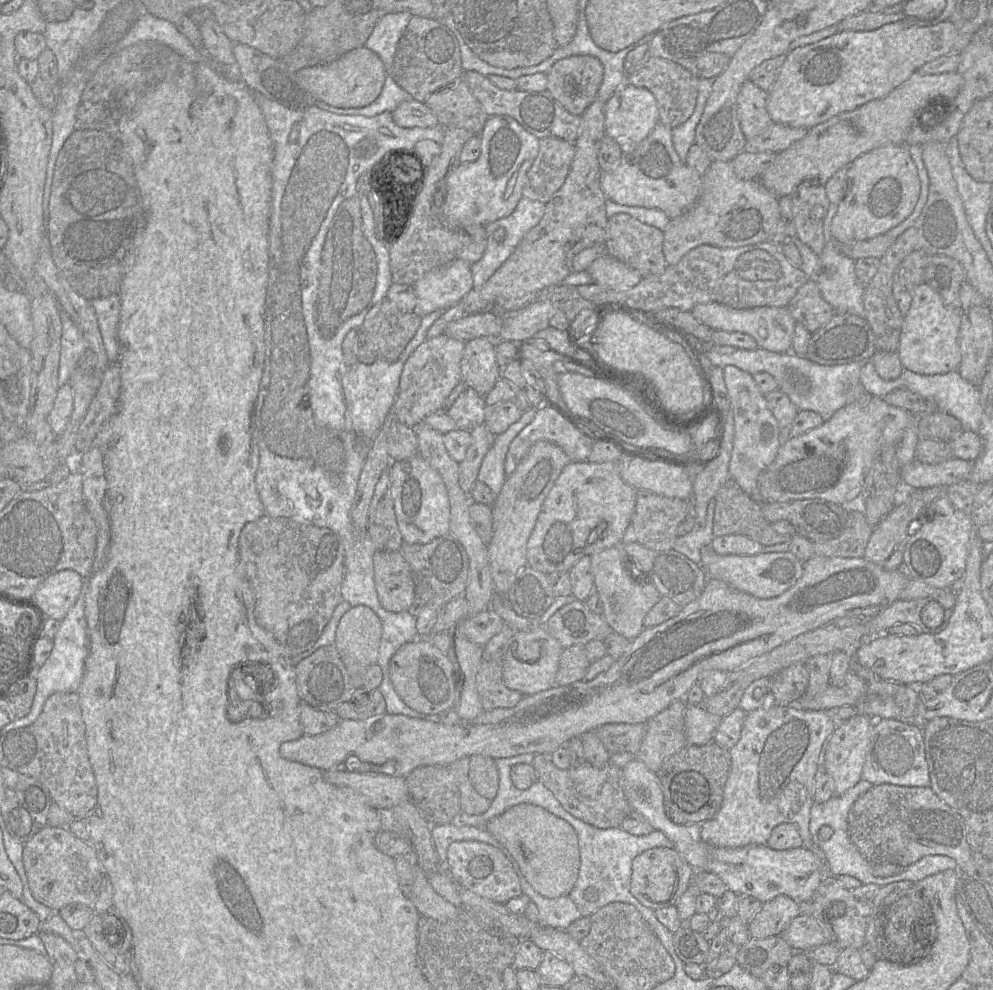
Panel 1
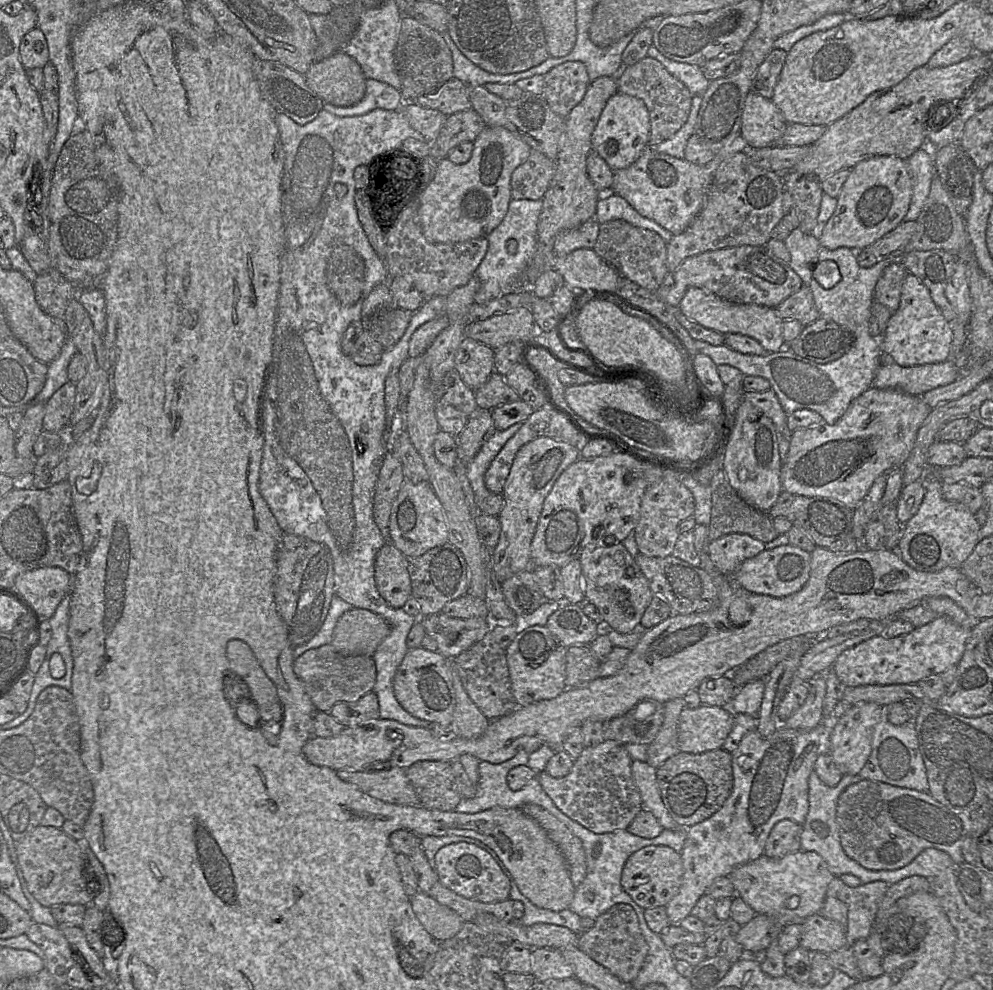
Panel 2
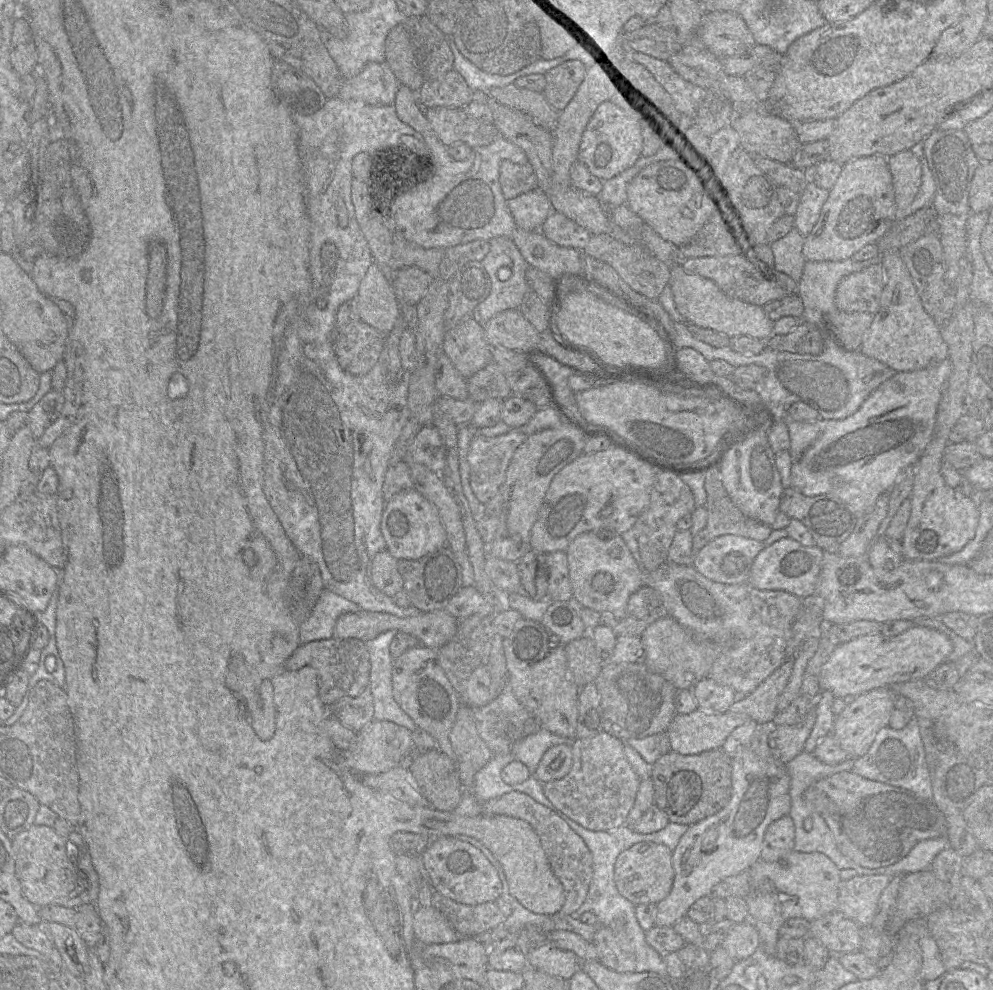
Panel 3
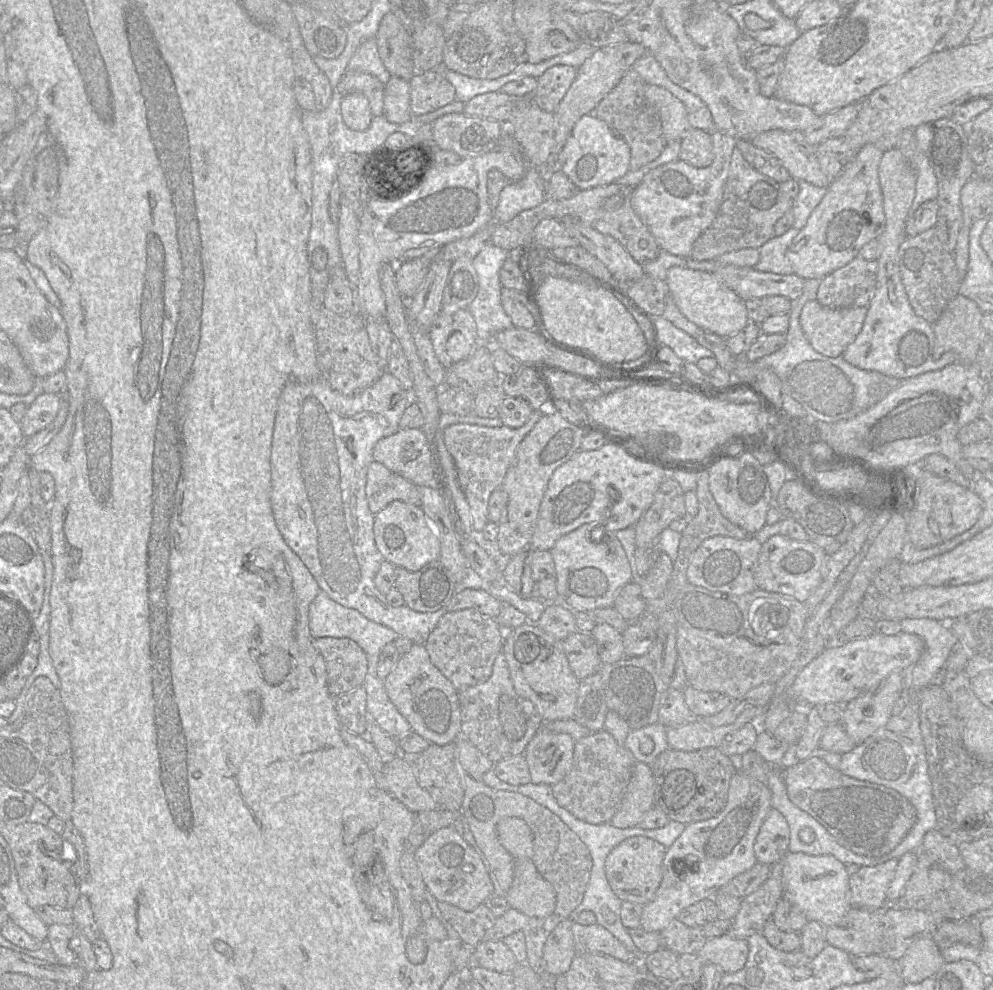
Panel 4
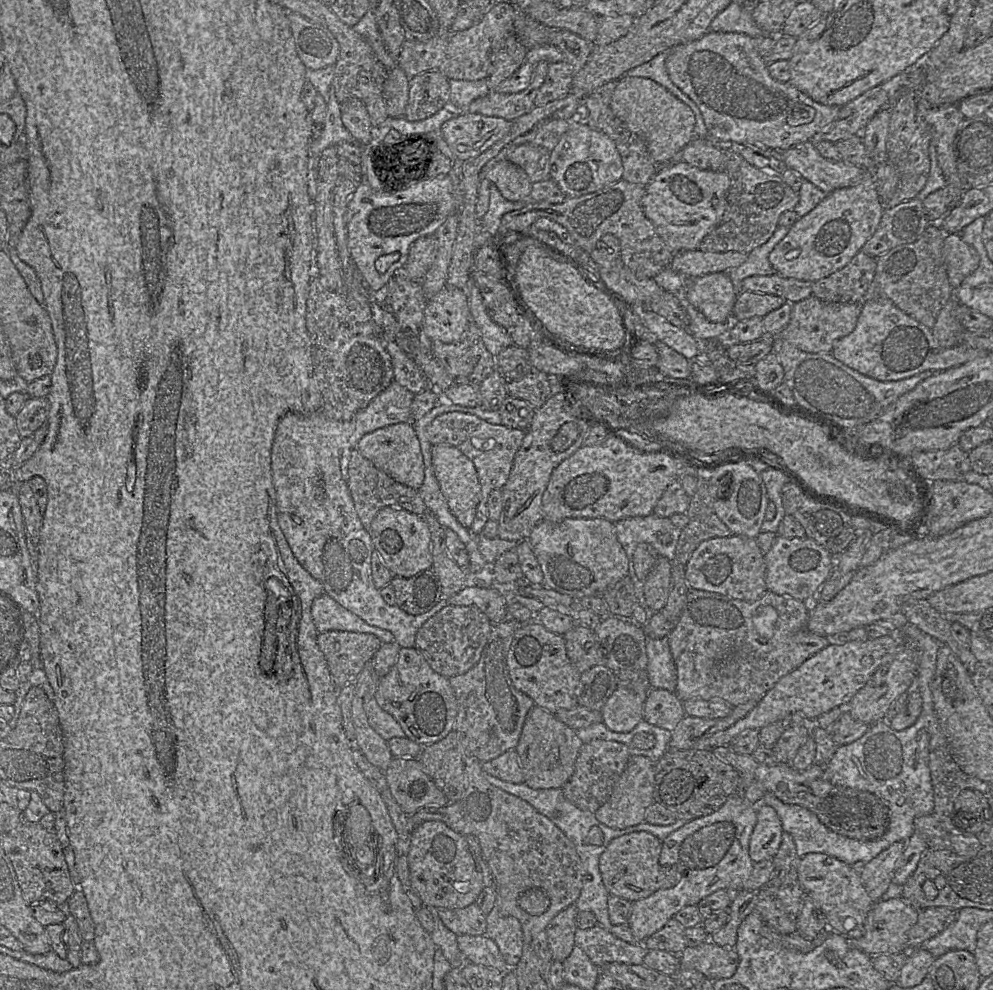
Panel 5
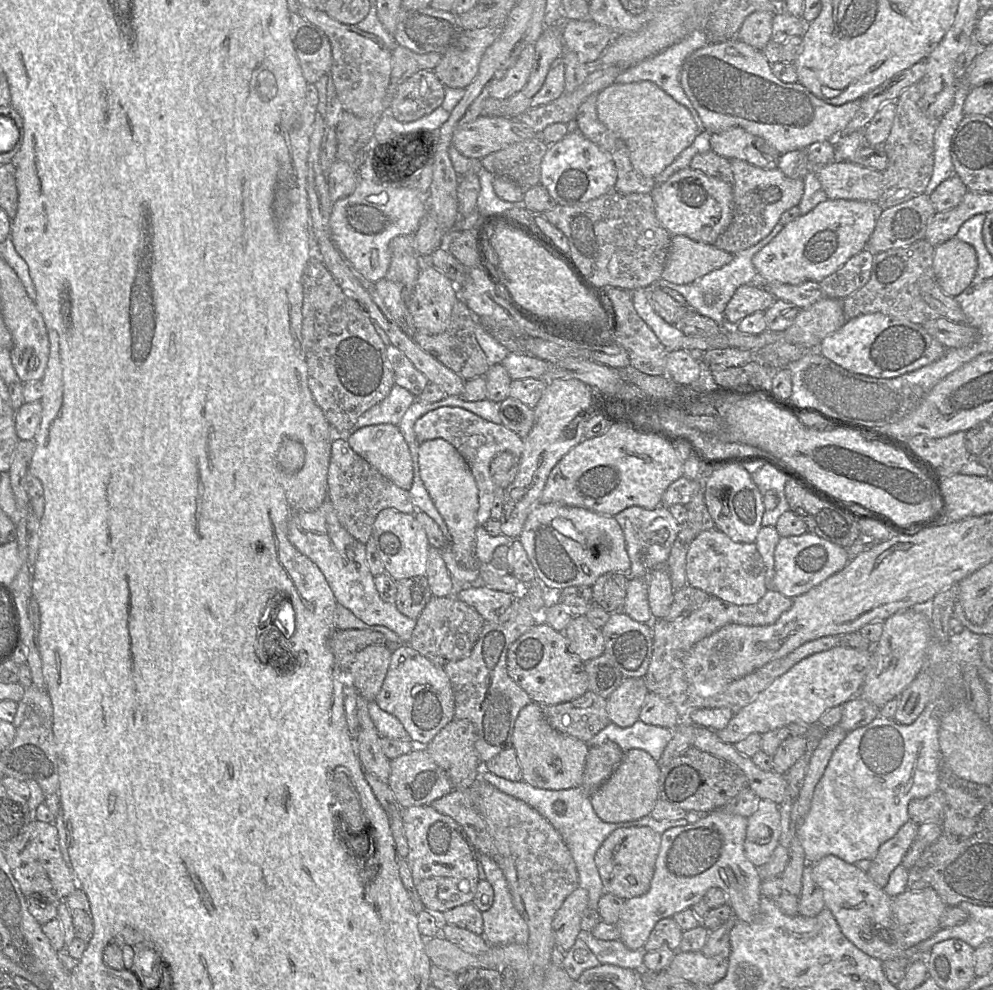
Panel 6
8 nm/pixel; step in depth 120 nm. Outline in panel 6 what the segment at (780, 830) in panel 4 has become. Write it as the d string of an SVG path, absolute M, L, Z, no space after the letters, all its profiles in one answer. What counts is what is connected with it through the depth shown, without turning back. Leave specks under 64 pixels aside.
M759 799L757 809L747 818L744 851L747 859L758 868L769 860L779 845L781 825L779 804Z

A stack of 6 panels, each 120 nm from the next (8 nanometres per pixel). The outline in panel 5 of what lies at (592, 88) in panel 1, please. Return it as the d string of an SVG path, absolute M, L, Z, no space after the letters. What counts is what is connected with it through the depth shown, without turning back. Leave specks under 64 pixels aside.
M565 61L549 63L545 80L535 97L535 107L560 99L570 93L574 78L572 67Z

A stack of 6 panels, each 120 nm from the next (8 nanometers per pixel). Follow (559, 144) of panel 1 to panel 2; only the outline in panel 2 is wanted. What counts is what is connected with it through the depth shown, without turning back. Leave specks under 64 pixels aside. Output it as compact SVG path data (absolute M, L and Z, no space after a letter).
M532 149L527 160L512 173L510 182L512 199L542 199L555 172L556 161Z

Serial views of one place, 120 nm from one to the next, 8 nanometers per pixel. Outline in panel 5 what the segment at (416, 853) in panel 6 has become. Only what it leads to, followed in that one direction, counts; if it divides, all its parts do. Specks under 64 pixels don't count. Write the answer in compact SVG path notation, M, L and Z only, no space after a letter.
M427 821L414 828L409 837L407 851L411 885L420 897L423 906L437 909L461 909L475 903L484 888L480 864L474 859L474 854L465 836L450 829L440 821Z

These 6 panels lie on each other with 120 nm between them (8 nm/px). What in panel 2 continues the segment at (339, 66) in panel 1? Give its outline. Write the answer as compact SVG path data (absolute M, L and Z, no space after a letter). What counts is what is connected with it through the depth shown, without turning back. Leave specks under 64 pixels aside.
M339 51L319 62L313 62L305 73L308 86L321 98L336 106L354 106L359 103L366 92L366 80L359 63L343 51Z

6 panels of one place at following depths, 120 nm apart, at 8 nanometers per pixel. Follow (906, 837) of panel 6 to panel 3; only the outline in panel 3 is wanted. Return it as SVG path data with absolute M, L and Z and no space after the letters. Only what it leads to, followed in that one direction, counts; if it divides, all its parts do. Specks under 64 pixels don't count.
M857 875L839 884L837 910L862 929L872 925L879 898L891 876Z

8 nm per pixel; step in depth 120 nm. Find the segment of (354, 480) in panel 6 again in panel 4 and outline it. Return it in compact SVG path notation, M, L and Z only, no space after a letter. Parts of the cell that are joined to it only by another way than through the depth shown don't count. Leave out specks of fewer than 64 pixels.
M372 461L368 467L365 492L373 514L377 514L395 500L421 506L418 487L377 461Z

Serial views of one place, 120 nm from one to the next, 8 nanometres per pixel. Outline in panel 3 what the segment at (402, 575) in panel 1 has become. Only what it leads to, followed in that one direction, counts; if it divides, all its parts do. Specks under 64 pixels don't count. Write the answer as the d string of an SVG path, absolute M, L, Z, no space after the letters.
M386 549L375 555L371 565L373 584L391 598L403 589L403 579L397 565L398 559Z

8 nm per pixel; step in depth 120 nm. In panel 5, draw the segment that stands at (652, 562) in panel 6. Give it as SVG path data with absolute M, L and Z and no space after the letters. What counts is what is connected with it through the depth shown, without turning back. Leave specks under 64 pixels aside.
M651 513L648 516L626 518L614 523L614 525L617 538L625 550L626 556L628 558L628 576L631 578L633 583L637 601L641 604L642 607L648 610L649 614L652 614L653 612L648 609L644 599L644 582L641 581L635 573L633 563L634 551L639 543L648 543L655 548L660 556L664 556L672 561L675 558L676 546L679 540L681 529L676 527L669 518L659 517L654 513Z

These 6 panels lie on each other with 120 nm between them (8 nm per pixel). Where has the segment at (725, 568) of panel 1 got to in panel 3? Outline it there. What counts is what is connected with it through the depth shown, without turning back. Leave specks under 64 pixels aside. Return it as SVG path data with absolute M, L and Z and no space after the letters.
M789 537L765 547L754 559L746 583L758 590L784 591L800 599L815 593L821 570L823 551L813 545L806 547Z

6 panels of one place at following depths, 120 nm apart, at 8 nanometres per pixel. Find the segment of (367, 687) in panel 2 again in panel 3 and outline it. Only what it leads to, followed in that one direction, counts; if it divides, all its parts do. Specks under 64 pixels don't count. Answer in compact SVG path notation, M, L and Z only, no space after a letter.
M322 639L301 644L287 659L285 667L297 671L304 666L315 669L322 703L329 707L342 697L357 697L369 685L370 658L365 642L358 639Z

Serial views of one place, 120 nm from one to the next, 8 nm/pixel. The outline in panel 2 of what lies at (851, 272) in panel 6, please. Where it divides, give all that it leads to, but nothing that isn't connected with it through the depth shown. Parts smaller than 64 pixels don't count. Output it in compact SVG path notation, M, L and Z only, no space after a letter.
M892 262L886 266L876 283L873 301L894 313L899 307L901 288L907 274L907 270L900 263Z

